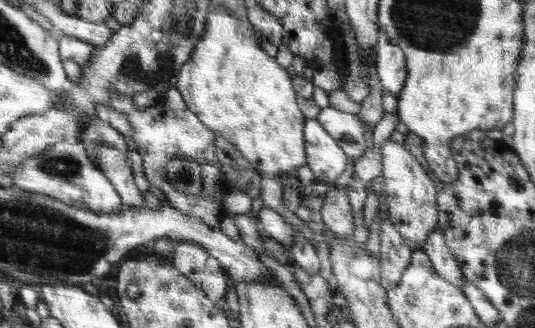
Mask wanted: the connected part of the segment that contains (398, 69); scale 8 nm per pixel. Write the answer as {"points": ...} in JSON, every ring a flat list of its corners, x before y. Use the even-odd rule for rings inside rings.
{"points":[[382,36,376,45,376,73,386,92,397,94,402,91,407,77,404,52]]}

